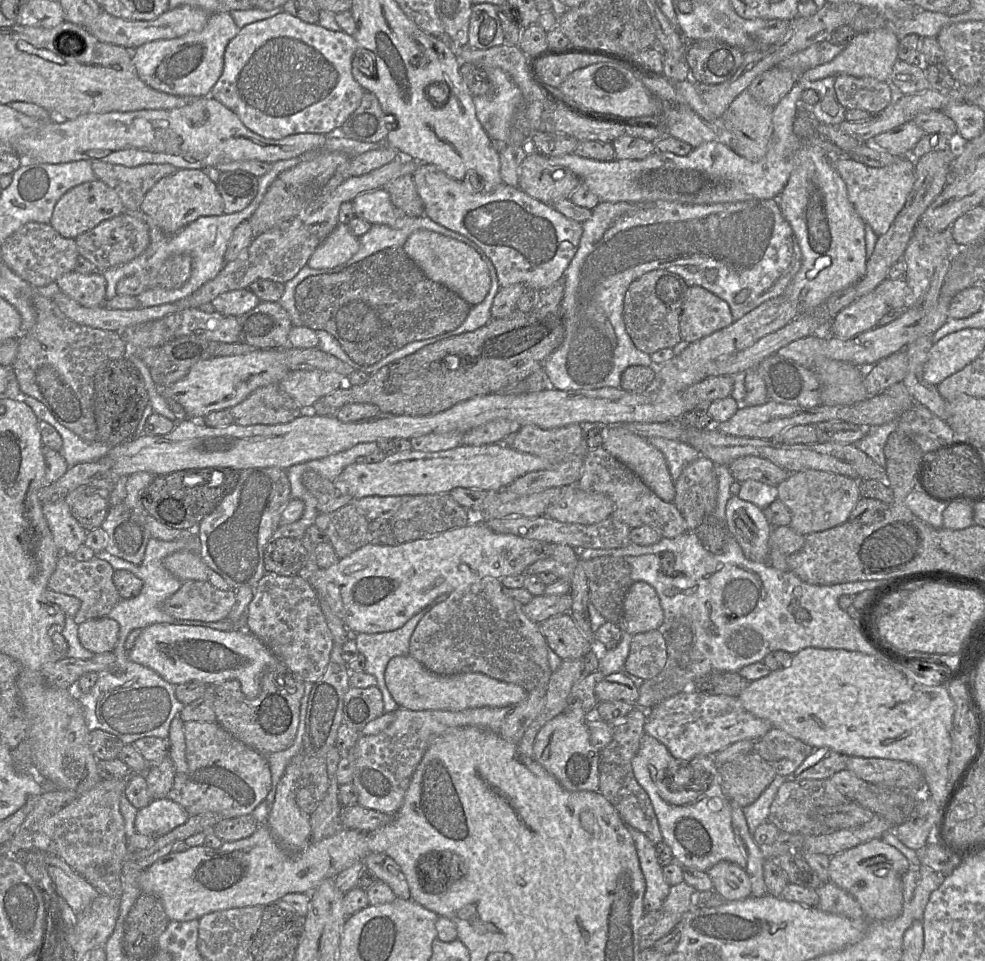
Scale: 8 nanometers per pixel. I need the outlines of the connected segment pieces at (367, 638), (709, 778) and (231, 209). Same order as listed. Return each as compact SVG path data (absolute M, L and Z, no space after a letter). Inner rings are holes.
M449 594L439 596L432 604L416 613L401 628L383 633L360 633L355 638L359 652L365 657L364 671L373 675L381 691L385 712L396 711L399 705L385 683L385 669L396 656L408 655L411 636L419 621L434 604L444 601Z
M644 733L631 764L635 779L646 791L652 802L663 841L671 847L674 861L677 861L681 866L690 866L707 871L719 861L727 860L746 870L747 859L736 842L732 828L731 801L723 790L720 766L713 756L698 755L690 761L677 759L673 757L665 744ZM690 772L696 773L699 781L697 778L692 778Z
M244 171L220 173L216 183L224 201L224 214L233 214L245 209L256 197L258 178Z

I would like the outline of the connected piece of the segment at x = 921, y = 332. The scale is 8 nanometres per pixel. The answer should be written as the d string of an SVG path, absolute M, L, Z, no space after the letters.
M942 288L936 304L931 308L923 308L922 305L907 308L897 319L886 325L877 325L870 330L859 333L848 339L840 339L833 336L807 336L789 343L780 348L776 353L808 369L813 369L814 364L817 362L817 358L828 358L848 362L861 368L868 368L874 363L881 361L883 358L905 349L908 344L919 337L932 335L948 320L949 306L952 298L943 295L941 291Z

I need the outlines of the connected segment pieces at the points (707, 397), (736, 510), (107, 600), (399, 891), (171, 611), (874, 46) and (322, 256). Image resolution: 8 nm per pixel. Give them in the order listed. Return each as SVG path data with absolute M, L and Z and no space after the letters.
M709 376L682 391L688 404L706 407L717 399L731 396L733 378L731 376Z
M732 496L725 508L725 524L744 556L754 562L768 562L771 524L762 510Z
M74 554L60 555L56 568L48 581L48 590L73 596L80 600L81 606L73 616L76 624L80 625L88 620L105 617L121 599L113 583L113 573L115 570L107 561L94 556L89 561L78 561Z
M370 853L363 860L365 869L370 870L378 881L386 883L397 898L411 898L405 875L394 859L384 853Z
M188 580L165 600L162 610L177 619L218 622L227 618L235 601L235 590L223 591L208 581Z
M876 29L857 33L832 61L808 70L804 77L810 81L841 74L855 77L871 77L881 82L889 82L893 65L898 60L899 40L895 33L886 29Z
M339 224L315 250L307 265L314 269L328 269L346 263L359 250L359 238L351 233L347 224Z

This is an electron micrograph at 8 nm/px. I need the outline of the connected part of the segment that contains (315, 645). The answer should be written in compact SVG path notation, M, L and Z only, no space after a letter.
M267 573L261 578L246 611L246 628L304 682L315 683L325 672L333 639L318 595L303 576Z

